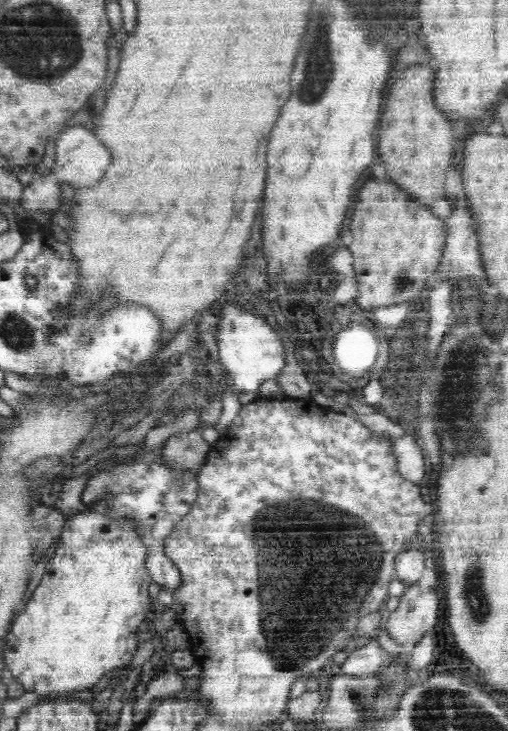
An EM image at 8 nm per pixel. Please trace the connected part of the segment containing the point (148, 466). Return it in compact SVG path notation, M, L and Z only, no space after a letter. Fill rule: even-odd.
M160 452L136 456L136 464L132 464L134 460L128 458L128 466L118 466L108 474L100 472L86 484L82 500L86 506L106 501L106 514L111 520L130 521L130 524L134 524L139 540L146 545L146 562L143 563L146 572L150 573L156 584L174 593L182 577L174 561L165 555L165 538L173 532L174 525L189 513L193 502L196 502L198 481L197 475L189 470L181 475L177 470L160 468L156 462L158 456Z

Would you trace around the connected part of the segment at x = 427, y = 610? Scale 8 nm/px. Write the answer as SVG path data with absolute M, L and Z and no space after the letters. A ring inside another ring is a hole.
M418 583L407 586L400 605L392 612L387 621L387 632L394 642L417 643L426 633L432 633L436 626L438 598L435 589L423 592Z

